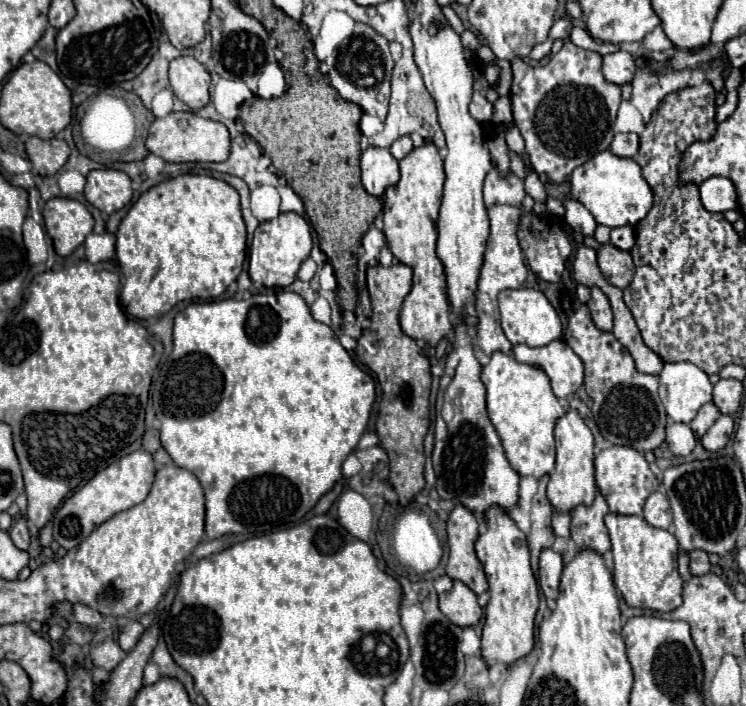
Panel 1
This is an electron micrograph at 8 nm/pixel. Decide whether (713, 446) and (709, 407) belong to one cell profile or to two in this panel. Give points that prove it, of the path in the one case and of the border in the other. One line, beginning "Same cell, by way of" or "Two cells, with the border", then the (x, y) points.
Two cells, with the border (700, 439), (708, 431), (708, 428), (710, 428), (710, 426), (712, 426), (712, 424), (716, 422), (716, 420), (720, 417), (721, 413)

